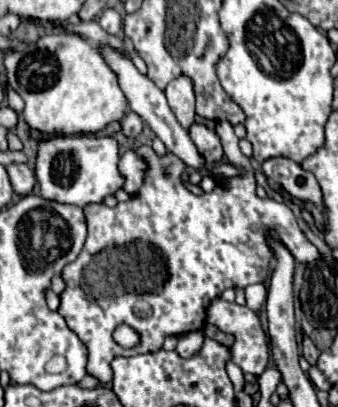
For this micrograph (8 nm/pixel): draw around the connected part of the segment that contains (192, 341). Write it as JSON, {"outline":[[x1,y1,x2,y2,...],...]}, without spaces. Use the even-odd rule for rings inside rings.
{"outline":[[198,332,194,334,188,334,188,336,180,336,178,338,178,346,176,346,176,352,182,356,182,358,192,358,200,348,202,348,202,336]]}

